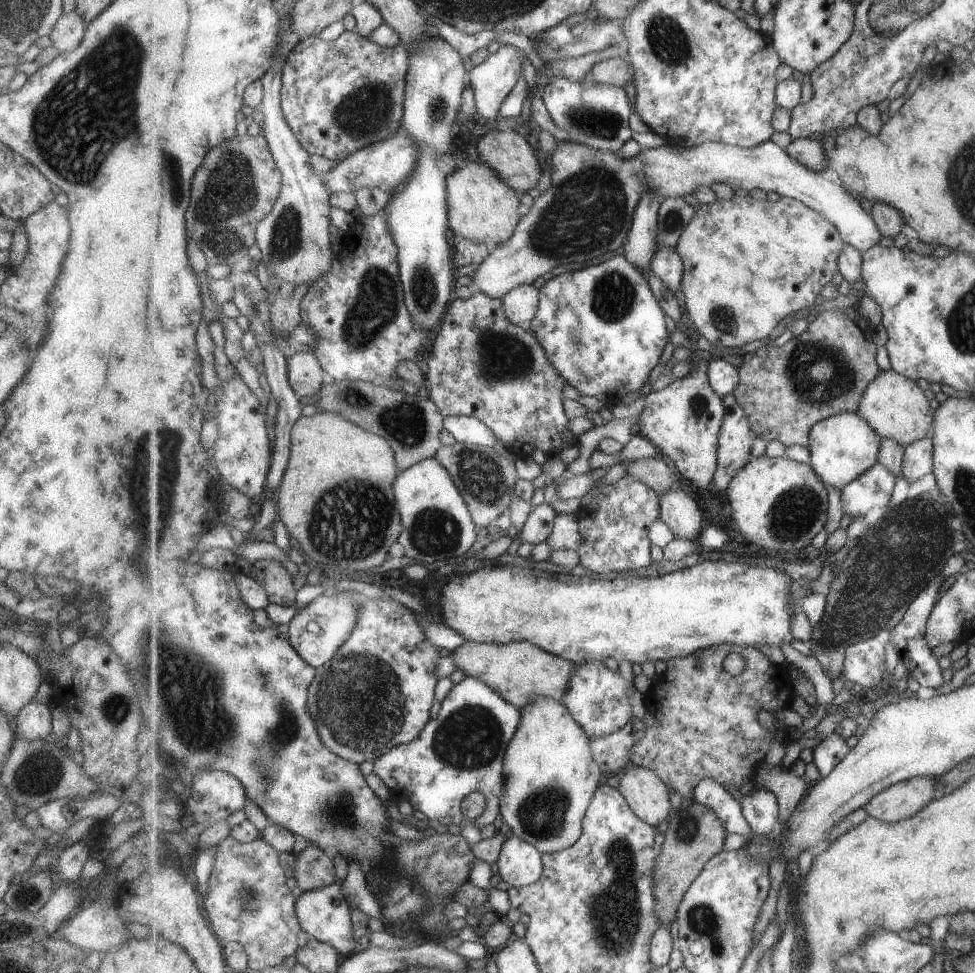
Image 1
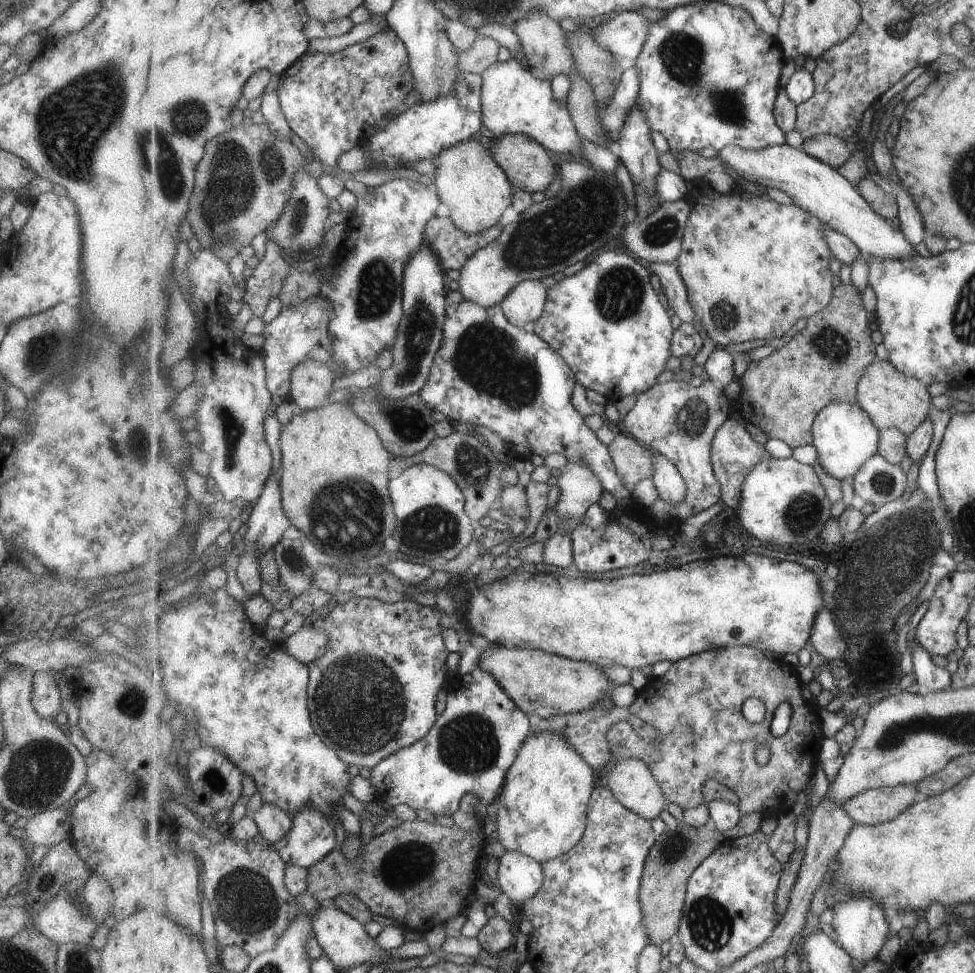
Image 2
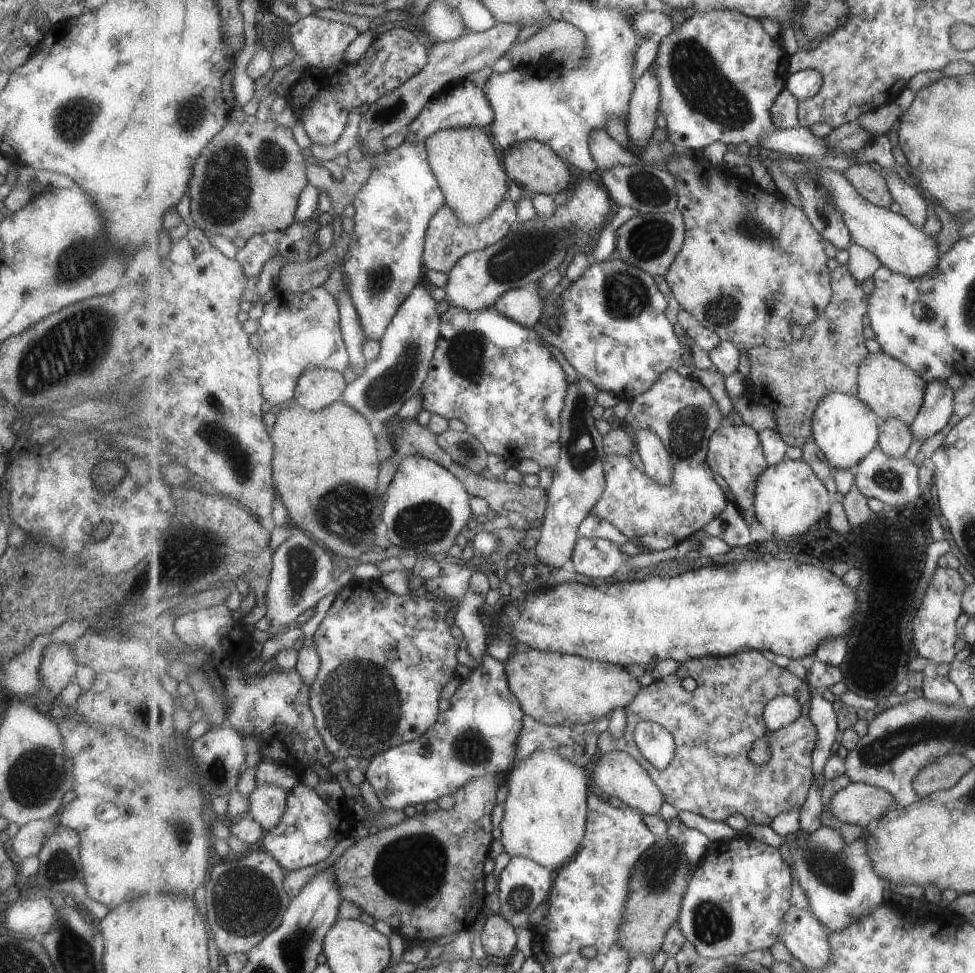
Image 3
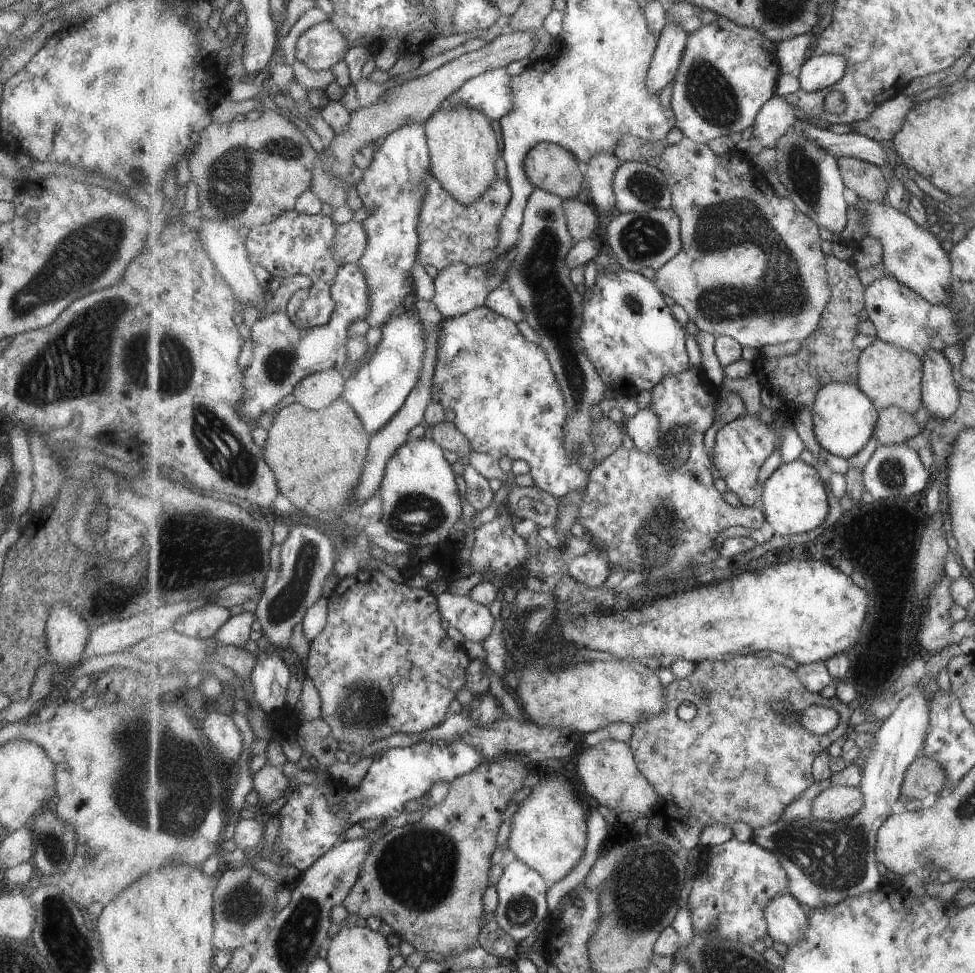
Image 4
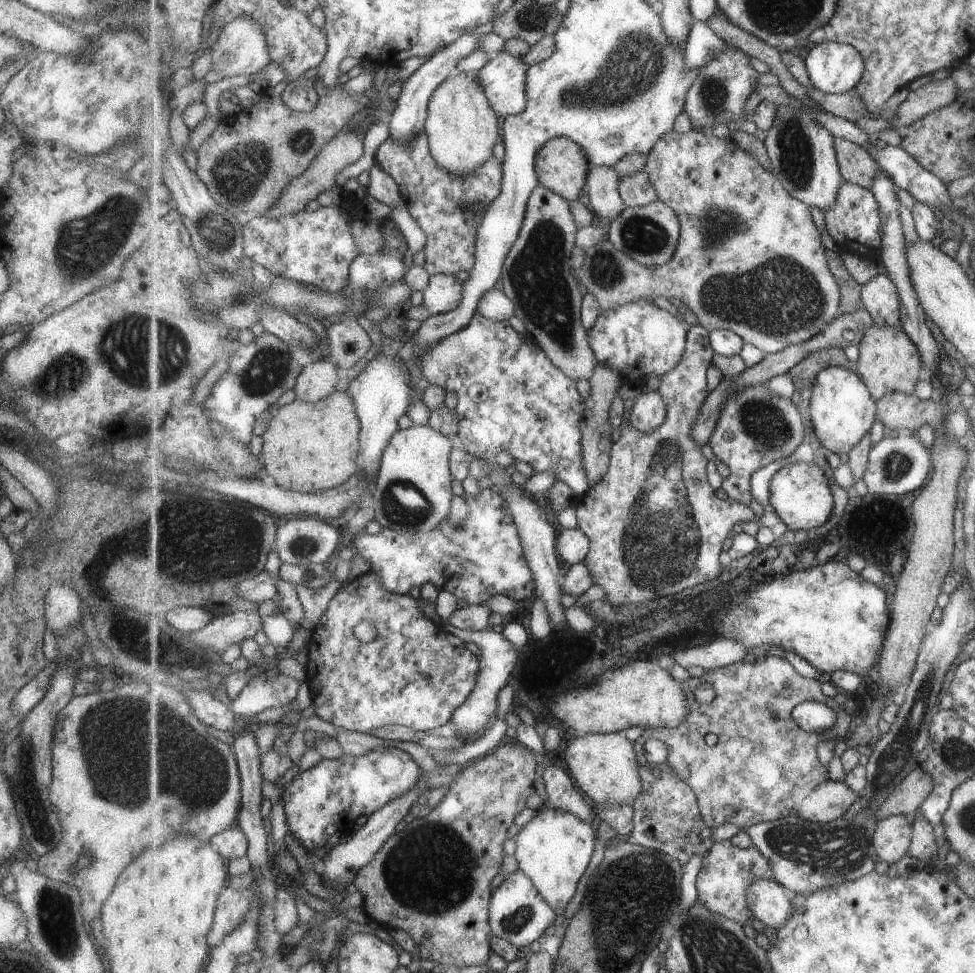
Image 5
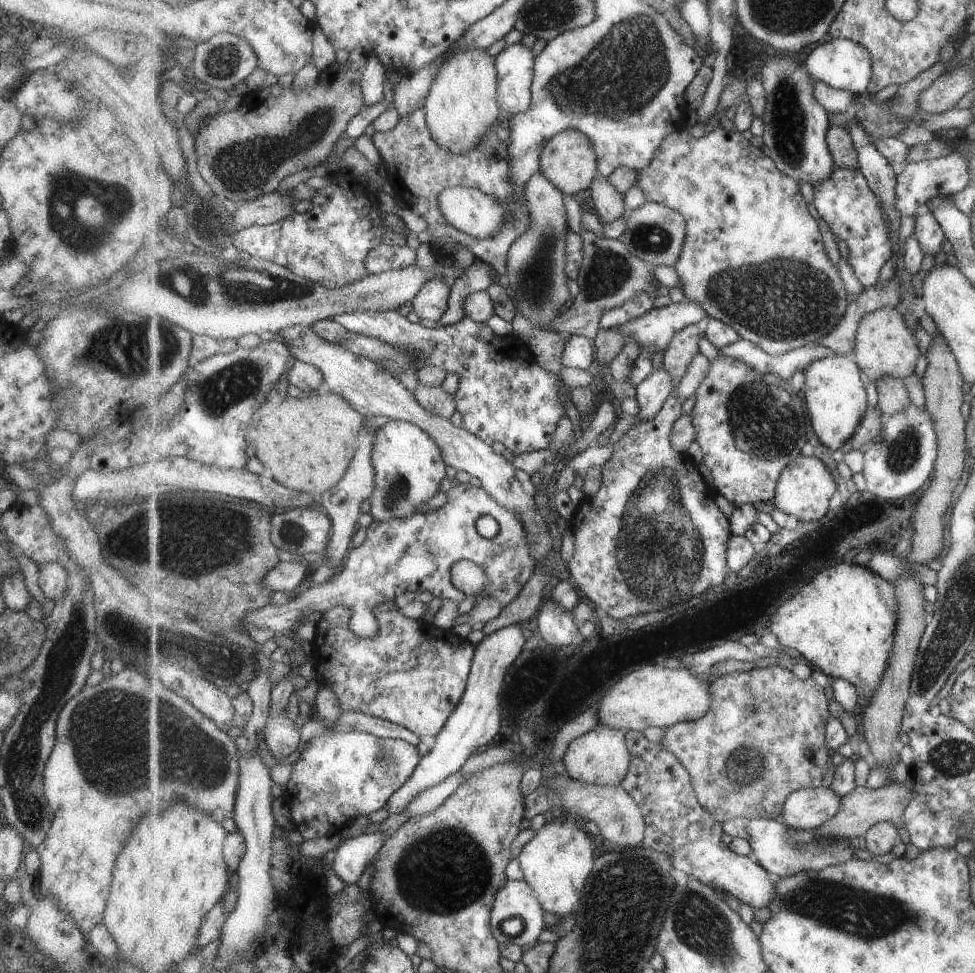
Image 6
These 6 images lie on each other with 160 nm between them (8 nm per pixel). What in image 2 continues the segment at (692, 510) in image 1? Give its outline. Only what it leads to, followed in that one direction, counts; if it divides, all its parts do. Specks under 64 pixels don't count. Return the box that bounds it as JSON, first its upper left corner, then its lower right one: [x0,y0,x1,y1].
[652,453,688,503]

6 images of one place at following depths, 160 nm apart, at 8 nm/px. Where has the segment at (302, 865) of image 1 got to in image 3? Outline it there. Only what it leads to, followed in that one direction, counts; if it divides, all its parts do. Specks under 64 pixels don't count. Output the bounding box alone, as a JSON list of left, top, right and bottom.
[333,776,503,943]

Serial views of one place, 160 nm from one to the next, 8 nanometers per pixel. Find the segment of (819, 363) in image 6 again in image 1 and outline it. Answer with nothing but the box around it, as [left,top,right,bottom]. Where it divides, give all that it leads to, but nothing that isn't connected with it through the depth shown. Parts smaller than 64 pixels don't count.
[810,412,882,489]

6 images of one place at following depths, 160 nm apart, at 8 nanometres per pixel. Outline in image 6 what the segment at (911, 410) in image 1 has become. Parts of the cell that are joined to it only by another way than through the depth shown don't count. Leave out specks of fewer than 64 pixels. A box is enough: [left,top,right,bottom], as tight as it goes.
[854,307,919,384]

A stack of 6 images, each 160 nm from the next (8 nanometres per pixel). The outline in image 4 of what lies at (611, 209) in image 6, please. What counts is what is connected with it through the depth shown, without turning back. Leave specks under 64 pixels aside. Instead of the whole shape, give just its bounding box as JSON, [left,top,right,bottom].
[584,151,624,212]

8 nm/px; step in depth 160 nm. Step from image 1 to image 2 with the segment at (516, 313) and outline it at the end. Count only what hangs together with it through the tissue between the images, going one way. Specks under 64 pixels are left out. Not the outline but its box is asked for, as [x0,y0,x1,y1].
[500,279,548,329]

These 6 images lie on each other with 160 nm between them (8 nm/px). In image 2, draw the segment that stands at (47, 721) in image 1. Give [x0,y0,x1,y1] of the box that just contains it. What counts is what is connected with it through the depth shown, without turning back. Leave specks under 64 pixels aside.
[32,671,61,719]

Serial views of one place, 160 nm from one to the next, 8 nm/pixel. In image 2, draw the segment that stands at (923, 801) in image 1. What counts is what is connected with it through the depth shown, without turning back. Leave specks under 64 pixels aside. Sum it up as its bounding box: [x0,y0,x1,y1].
[843,785,922,825]

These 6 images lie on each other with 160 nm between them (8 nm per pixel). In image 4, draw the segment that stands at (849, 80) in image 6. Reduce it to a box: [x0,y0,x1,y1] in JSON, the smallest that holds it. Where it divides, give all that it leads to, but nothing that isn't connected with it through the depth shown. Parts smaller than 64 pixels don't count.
[797,54,848,93]

